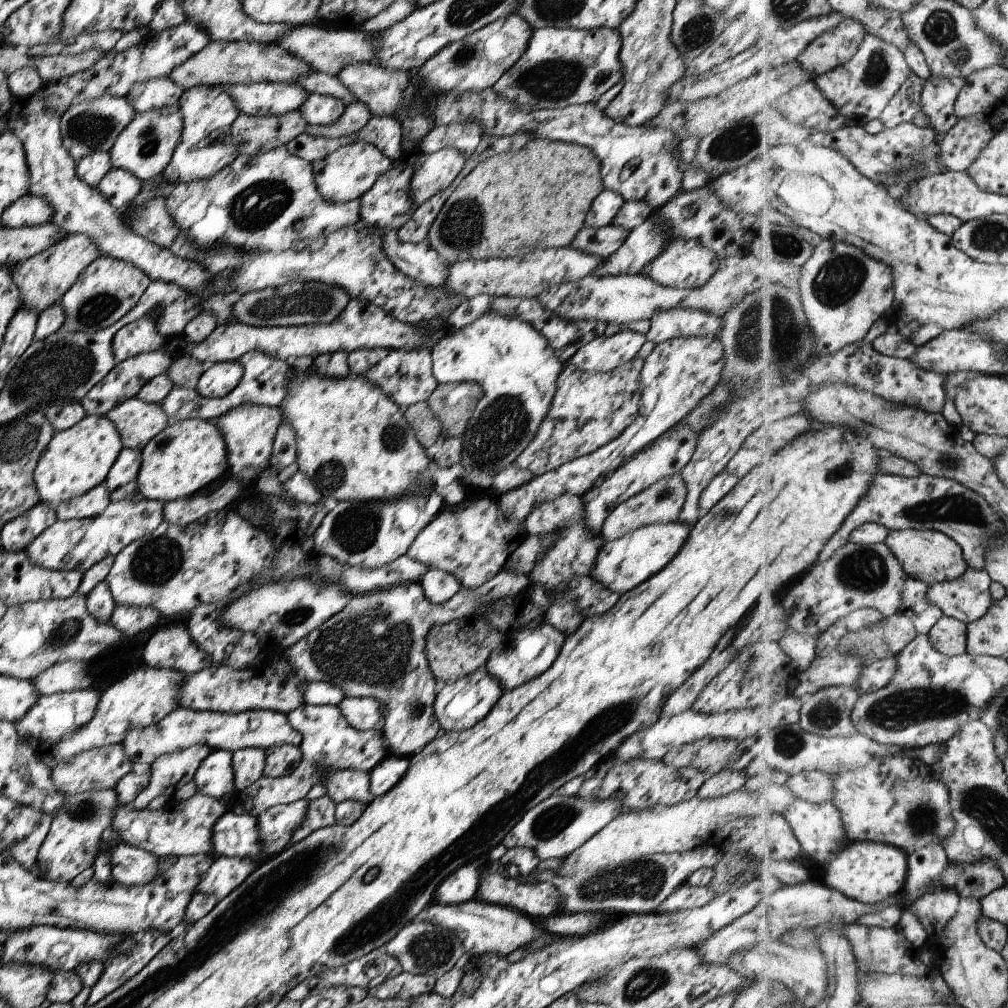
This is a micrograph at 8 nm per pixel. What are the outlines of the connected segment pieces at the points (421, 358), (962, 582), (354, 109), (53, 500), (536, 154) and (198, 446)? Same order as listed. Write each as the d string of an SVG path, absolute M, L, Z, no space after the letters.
M391 348L351 350L347 354L347 366L350 374L361 374L363 378L369 378L372 384L379 386L381 392L387 394L402 411L414 403L426 401L438 384L431 374L431 356L427 348L415 348L409 352Z
M970 566L963 577L953 581L939 582L937 585L931 585L929 588L929 602L935 604L945 616L957 618L965 625L969 626L973 622L980 620L988 614L993 606L992 575L987 570L977 570Z
M355 99L355 102L345 106L343 114L335 122L327 126L306 124L304 133L327 138L351 136L351 134L357 134L365 126L368 118L367 106Z
M85 416L74 426L71 426L71 428L55 432L51 440L47 442L45 449L41 450L41 455L32 473L33 484L35 485L40 502L47 503L54 509L61 502L79 497L81 494L91 490L91 488L102 484L121 448L122 445L117 430L104 416Z
M533 138L520 150L497 154L479 162L467 176L462 177L431 222L426 240L446 266L469 258L507 259L523 256L537 248L569 247L583 227L591 202L602 190L599 162L589 148Z
M186 419L183 421L170 421L166 428L155 434L140 451L139 472L137 472L137 493L143 499L162 501L163 503L192 496L213 480L221 478L227 472L225 442L217 426L211 421L199 419Z

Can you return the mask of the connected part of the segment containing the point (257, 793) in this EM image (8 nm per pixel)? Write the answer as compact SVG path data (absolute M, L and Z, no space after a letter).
M300 705L287 712L289 726L302 737L299 744L301 760L289 775L262 776L241 791L233 790L224 803L226 811L233 814L257 814L276 805L285 805L302 800L312 786L322 784L325 776L333 770L357 770L369 773L384 757L388 756L387 743L380 731L357 731L351 728L335 705Z

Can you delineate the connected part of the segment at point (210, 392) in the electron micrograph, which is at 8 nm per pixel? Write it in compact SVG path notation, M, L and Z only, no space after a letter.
M238 361L219 362L205 367L195 390L203 398L223 398L241 378L242 367Z

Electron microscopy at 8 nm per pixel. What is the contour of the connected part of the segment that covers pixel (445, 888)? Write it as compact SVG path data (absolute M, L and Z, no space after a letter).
M466 864L453 870L433 892L433 902L457 905L474 899L479 883L479 867Z

